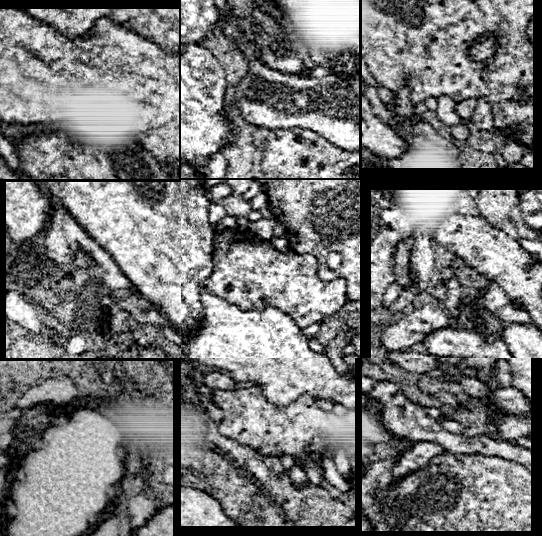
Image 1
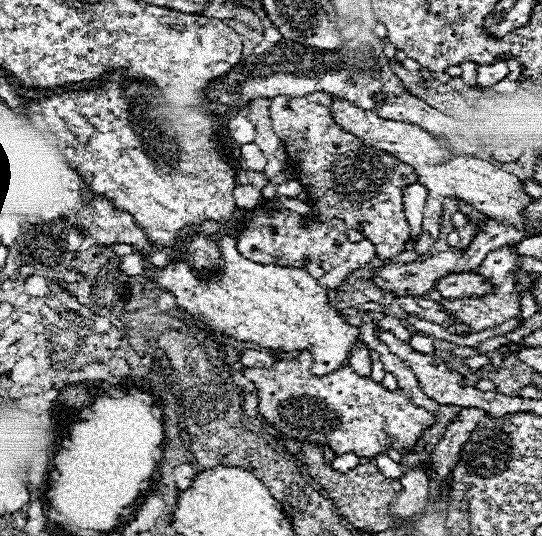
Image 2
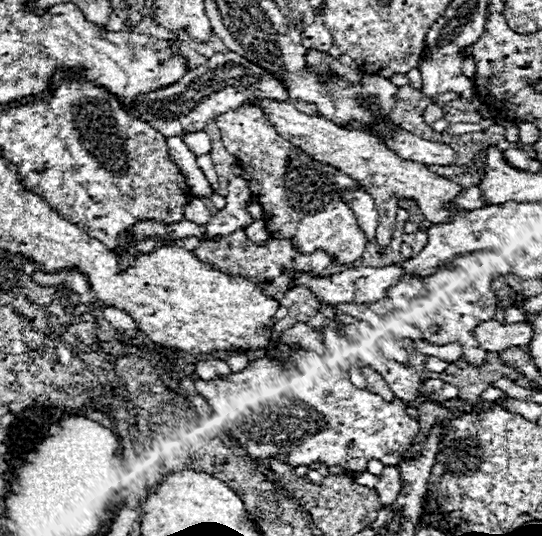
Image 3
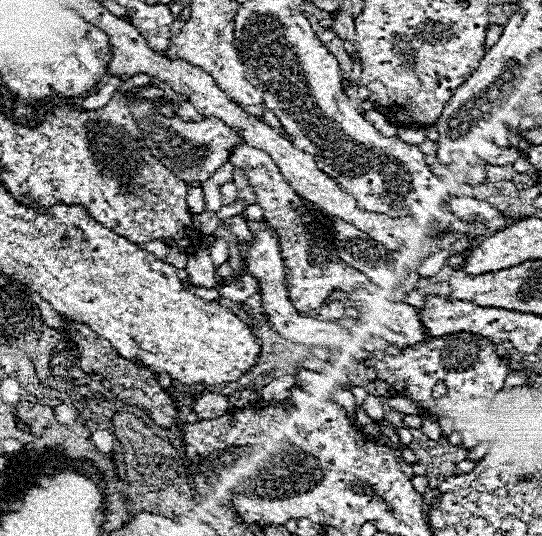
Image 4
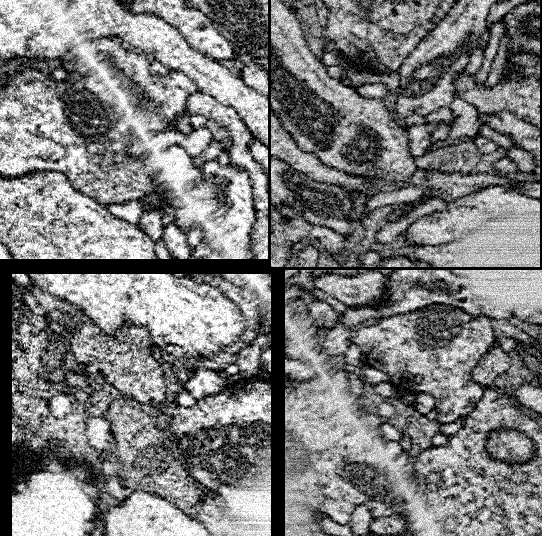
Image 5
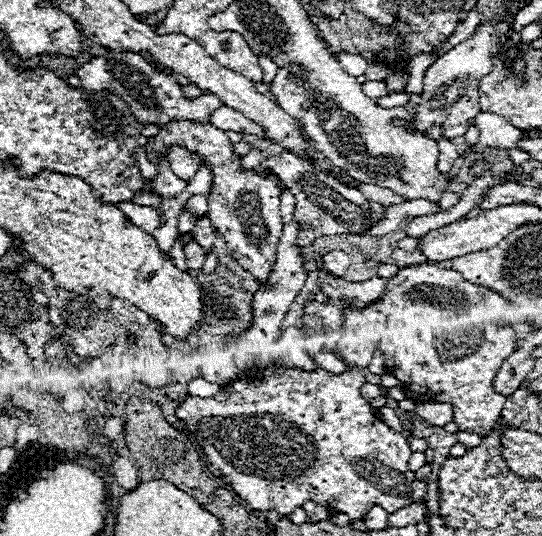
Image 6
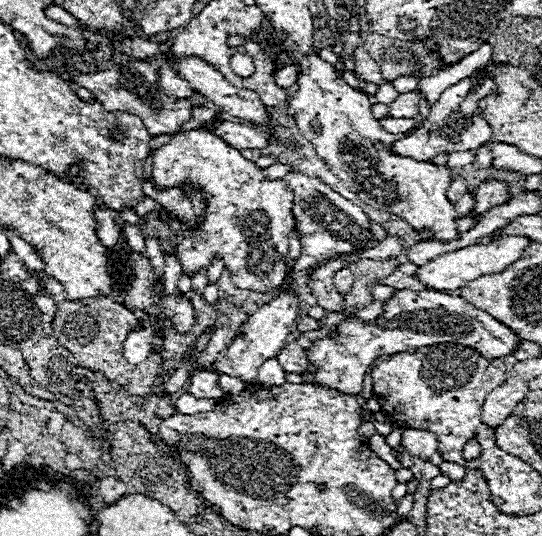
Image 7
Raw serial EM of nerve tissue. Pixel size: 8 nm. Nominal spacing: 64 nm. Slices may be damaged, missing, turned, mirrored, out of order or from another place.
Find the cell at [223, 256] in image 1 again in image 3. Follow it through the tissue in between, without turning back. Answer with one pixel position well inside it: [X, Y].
[264, 265]

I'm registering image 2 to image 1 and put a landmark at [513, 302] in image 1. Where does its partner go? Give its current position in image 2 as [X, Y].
[531, 246]

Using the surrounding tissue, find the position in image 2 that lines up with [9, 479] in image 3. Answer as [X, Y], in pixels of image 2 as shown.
[49, 460]

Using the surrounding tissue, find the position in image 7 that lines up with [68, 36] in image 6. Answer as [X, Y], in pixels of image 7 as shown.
[85, 47]

